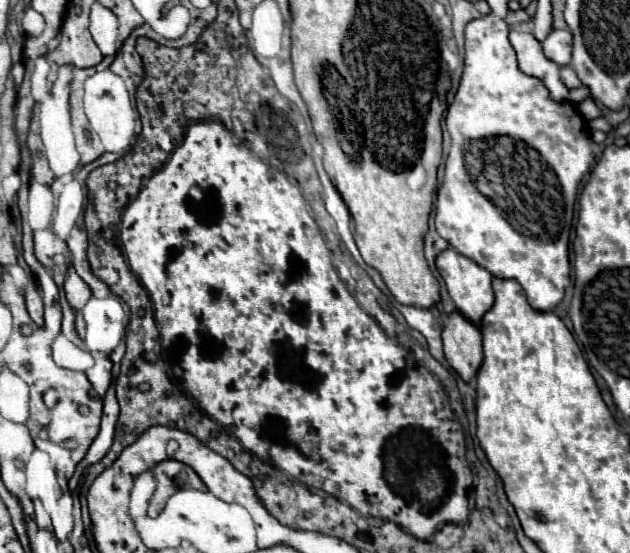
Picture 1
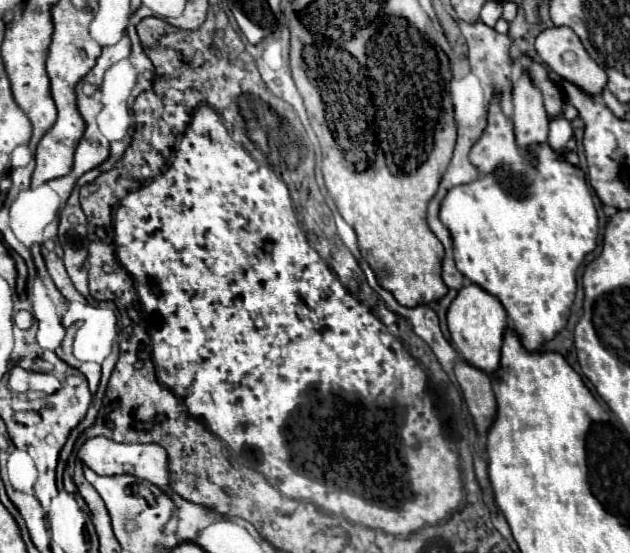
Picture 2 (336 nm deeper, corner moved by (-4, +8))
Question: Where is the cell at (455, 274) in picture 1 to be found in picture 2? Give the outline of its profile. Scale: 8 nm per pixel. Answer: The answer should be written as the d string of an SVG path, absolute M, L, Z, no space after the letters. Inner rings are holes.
M477 284L463 286L449 306L447 324L449 324L449 332L455 348L469 364L485 372L497 370L501 344L503 344L503 330L507 328L507 312L495 296L491 296L487 290L483 290Z

